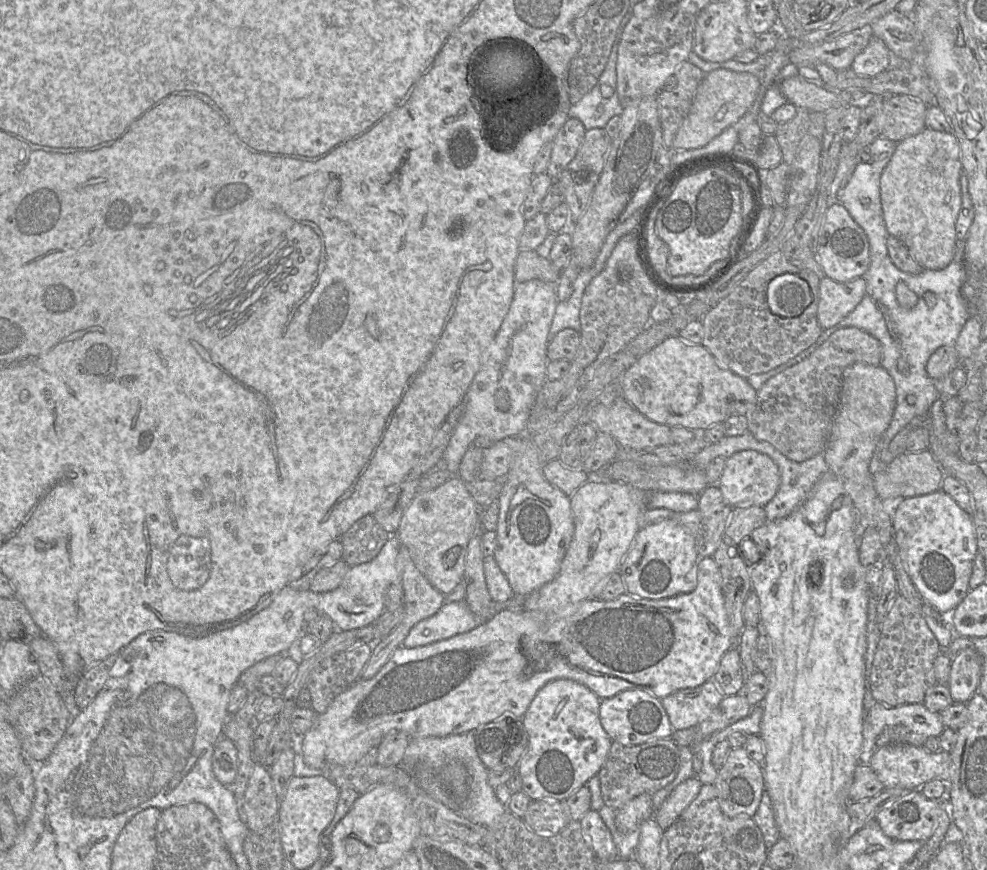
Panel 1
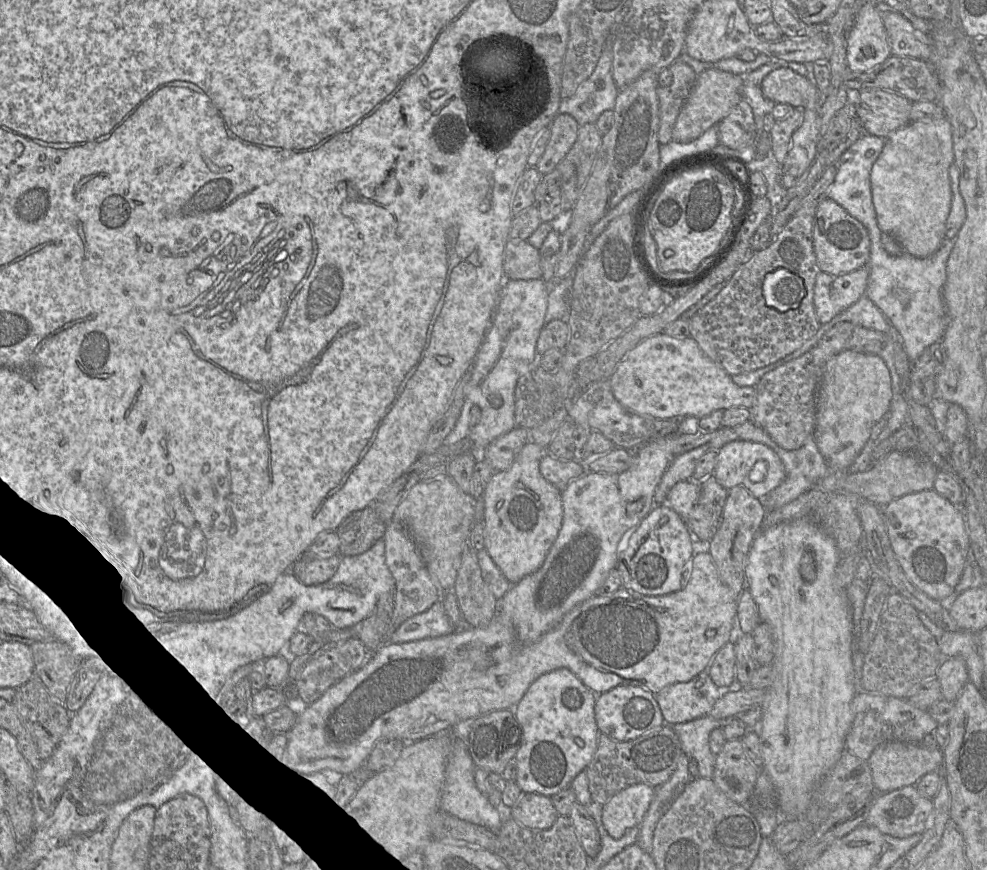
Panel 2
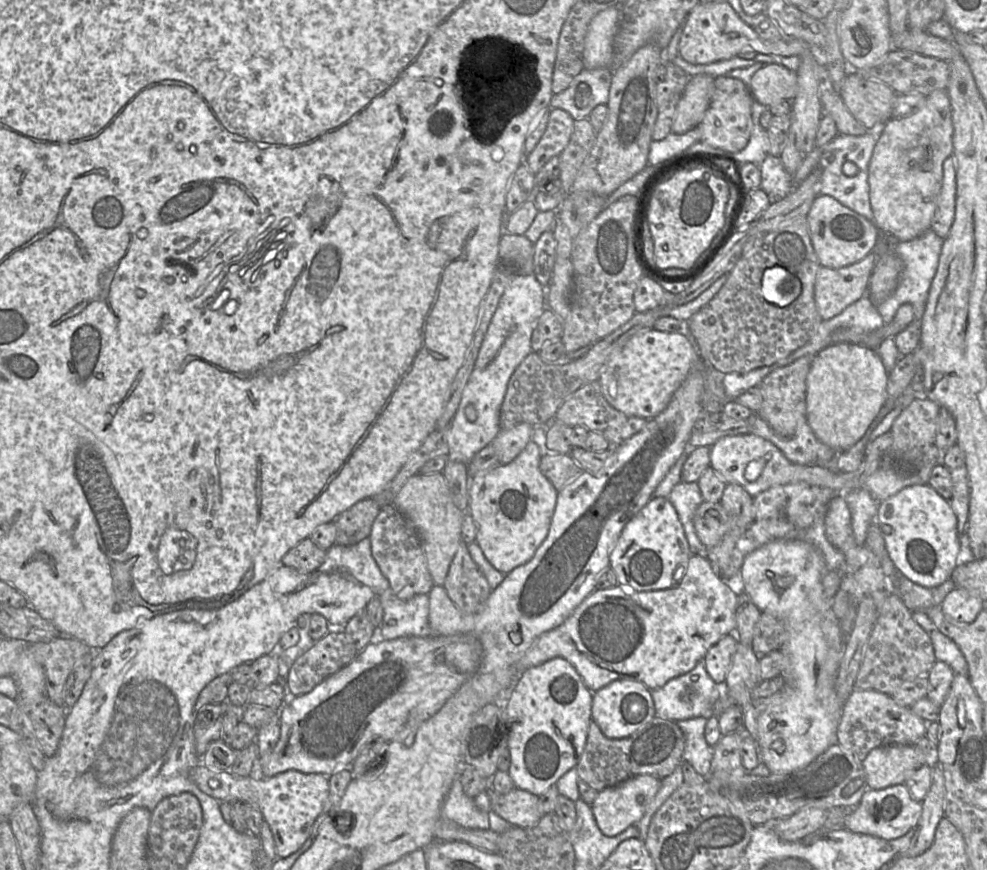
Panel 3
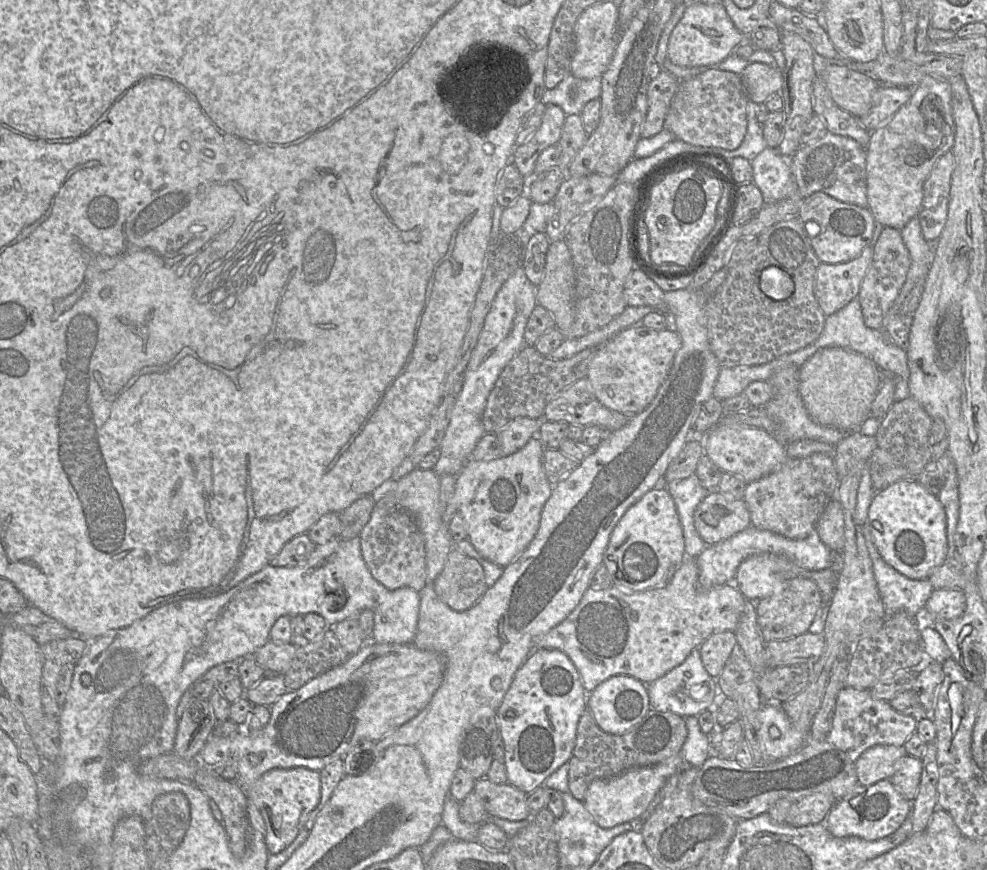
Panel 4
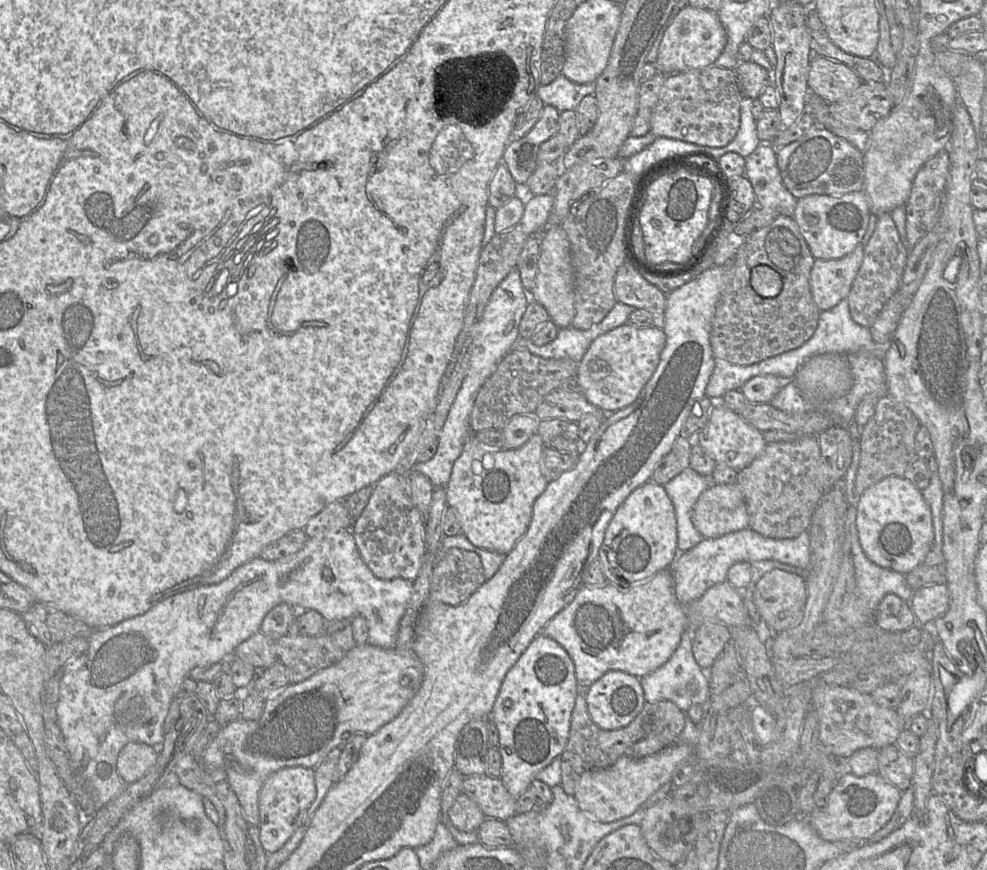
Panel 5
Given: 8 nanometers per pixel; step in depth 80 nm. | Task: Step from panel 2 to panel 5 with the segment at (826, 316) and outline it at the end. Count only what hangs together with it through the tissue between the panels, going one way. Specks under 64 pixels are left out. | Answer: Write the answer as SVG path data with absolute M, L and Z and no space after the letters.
M859 243L842 258L815 259L810 274L810 288L820 311L830 310L847 299L863 256L864 246Z

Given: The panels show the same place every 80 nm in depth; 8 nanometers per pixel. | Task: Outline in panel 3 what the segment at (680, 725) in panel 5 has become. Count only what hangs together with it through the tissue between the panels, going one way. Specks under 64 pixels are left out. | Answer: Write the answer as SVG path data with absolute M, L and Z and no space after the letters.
M657 716L636 733L621 739L606 737L591 720L584 749L575 765L579 798L591 806L600 791L616 786L629 778L652 775L662 780L683 761L684 745L684 735L676 722Z

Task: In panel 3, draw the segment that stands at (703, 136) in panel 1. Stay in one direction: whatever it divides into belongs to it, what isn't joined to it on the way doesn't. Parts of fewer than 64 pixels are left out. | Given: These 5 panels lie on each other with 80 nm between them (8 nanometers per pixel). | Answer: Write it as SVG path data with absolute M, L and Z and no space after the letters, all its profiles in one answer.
M707 74L690 79L676 106L671 132L684 134L700 124L714 93L714 81L715 77Z

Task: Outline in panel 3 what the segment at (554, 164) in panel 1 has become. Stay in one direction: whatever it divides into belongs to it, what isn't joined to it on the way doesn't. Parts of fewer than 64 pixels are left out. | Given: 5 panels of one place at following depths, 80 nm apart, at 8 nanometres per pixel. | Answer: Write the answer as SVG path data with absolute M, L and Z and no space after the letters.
M551 108L545 133L540 141L523 162L534 173L538 173L542 167L554 156L559 156L569 143L573 133L574 119L569 113L559 108Z

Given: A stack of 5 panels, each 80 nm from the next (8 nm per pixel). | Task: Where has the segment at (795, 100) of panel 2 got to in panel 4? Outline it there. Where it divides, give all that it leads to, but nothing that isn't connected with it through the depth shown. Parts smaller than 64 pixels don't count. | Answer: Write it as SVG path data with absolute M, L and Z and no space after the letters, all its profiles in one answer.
M750 63L741 75L748 98L757 103L765 103L770 95L781 92L783 72L779 68L764 63Z

